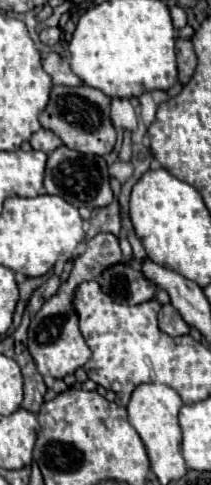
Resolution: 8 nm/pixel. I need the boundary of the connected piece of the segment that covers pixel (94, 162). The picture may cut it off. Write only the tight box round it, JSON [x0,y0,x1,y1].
[45,146,113,210]

